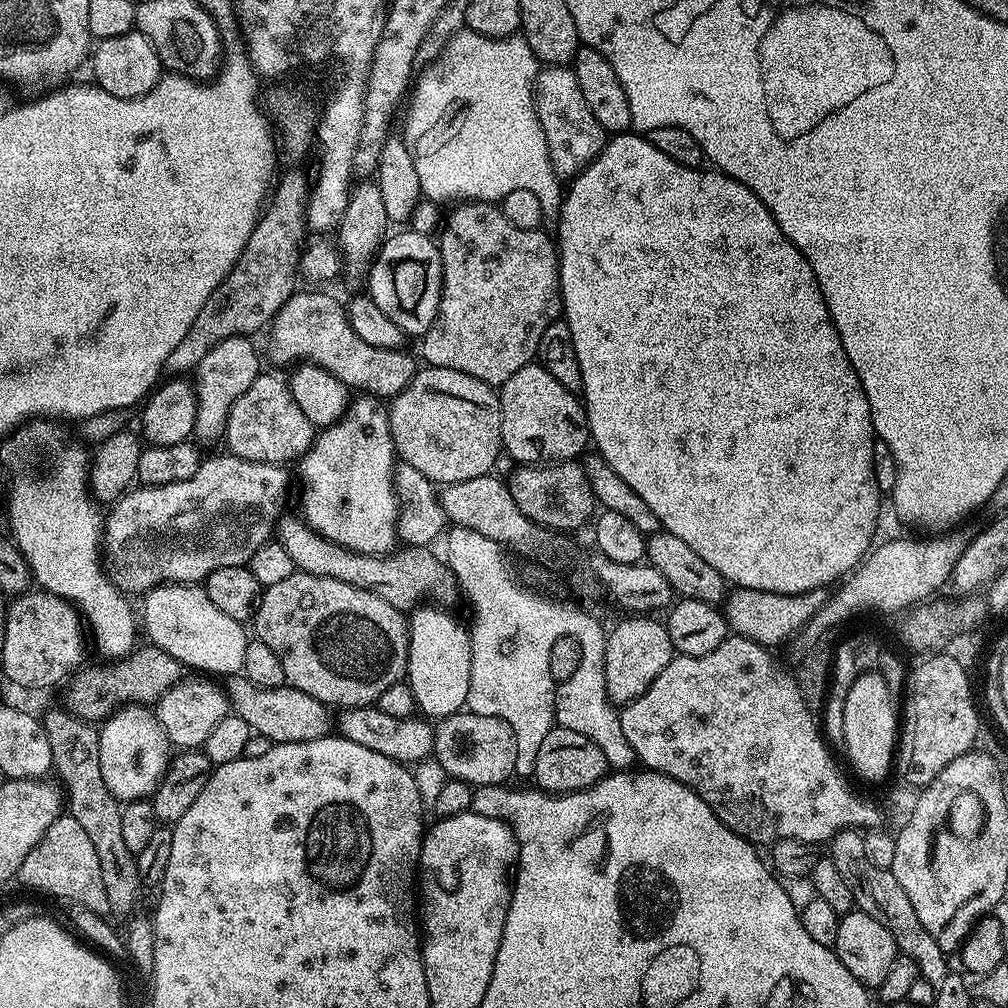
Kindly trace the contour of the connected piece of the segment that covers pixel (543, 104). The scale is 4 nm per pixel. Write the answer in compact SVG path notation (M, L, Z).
M541 67L536 74L534 91L538 122L542 122L542 134L546 134L546 146L553 174L558 178L577 176L604 148L606 143L604 128L598 126L594 114L590 114L590 106L586 106L586 98L582 98L582 89L578 86L578 78L571 67Z

